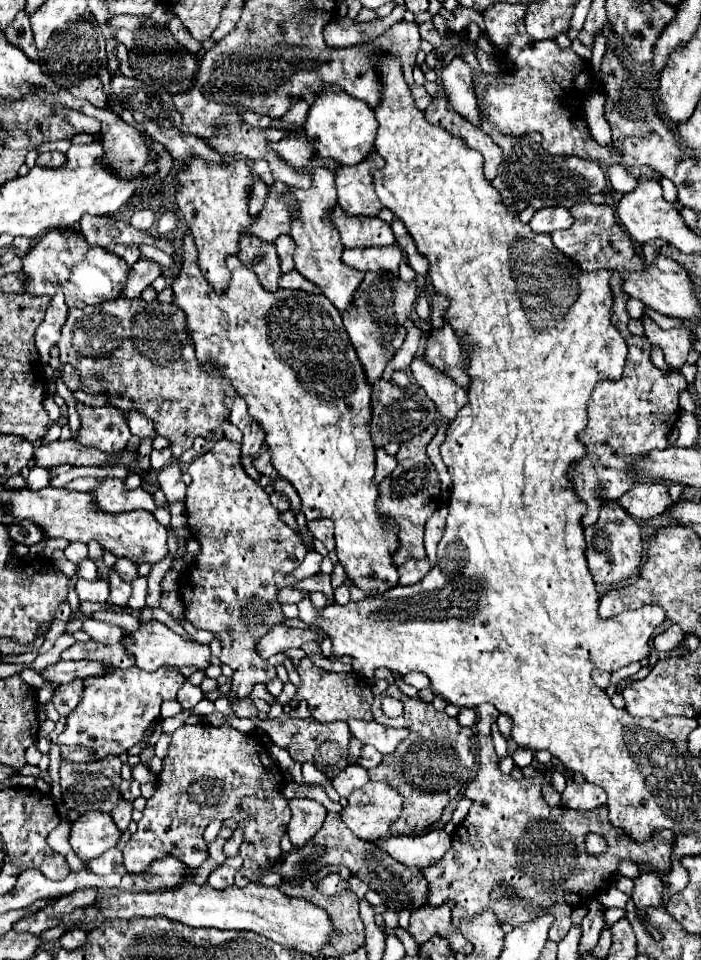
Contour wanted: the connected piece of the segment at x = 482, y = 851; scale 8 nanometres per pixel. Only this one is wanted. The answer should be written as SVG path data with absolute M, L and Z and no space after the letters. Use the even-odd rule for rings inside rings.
M479 704L475 708L477 712L477 738L479 738L479 772L477 776L467 784L465 796L473 802L467 818L463 820L463 830L461 824L453 832L451 848L449 852L433 864L433 868L425 868L423 876L429 880L429 904L437 906L445 900L457 900L457 908L453 910L453 918L459 920L473 920L485 910L491 910L497 920L507 922L511 926L519 926L523 922L531 922L537 918L535 910L525 910L517 912L517 904L531 904L533 908L547 908L551 904L573 904L573 906L587 906L591 898L595 898L605 886L617 876L619 862L629 858L633 860L641 870L649 868L659 874L667 874L671 870L671 836L669 832L661 832L661 836L645 842L645 844L633 844L619 828L613 828L609 818L607 818L607 806L599 806L593 812L573 812L569 808L551 808L541 796L541 782L543 776L537 778L523 778L515 780L509 774L503 774L499 770L499 756L497 756L491 735L491 728L499 716L497 708L493 704ZM589 832L601 834L607 840L607 850L603 854L589 854L585 848L585 836ZM495 888L503 890L513 890L513 898L503 898L499 902L489 900L491 892Z

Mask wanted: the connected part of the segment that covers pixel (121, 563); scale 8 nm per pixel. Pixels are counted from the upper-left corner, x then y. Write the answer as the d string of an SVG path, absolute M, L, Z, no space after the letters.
M119 558L119 560L117 560L115 570L119 572L119 576L121 576L125 582L133 582L133 580L139 576L137 564L133 564L131 560L125 560L125 558Z

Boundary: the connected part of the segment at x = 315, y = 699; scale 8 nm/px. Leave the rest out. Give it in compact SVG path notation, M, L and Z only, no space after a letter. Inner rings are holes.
M309 658L299 660L297 672L303 680L301 688L297 690L297 696L305 698L309 704L309 712L313 720L325 724L325 722L335 722L335 720L349 720L349 718L359 718L359 720L371 720L371 704L373 704L373 692L367 684L365 678L357 674L335 674L335 672L325 672L317 668Z

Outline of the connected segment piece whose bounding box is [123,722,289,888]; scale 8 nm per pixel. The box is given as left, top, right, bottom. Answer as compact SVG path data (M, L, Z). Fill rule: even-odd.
M199 722L195 725L184 724L177 728L171 736L169 754L163 758L163 770L157 776L155 794L147 800L147 808L143 810L143 818L137 824L137 832L129 838L123 848L123 860L127 872L143 872L157 856L165 856L165 852L173 852L179 860L183 860L189 868L195 868L193 856L205 856L203 830L213 820L233 818L239 828L245 832L245 842L241 844L239 855L243 858L242 868L235 875L235 885L243 888L250 883L259 883L265 868L265 856L277 856L281 852L279 840L289 824L289 808L287 800L281 796L283 774L277 764L273 764L271 756L263 748L263 744L253 734L241 734L229 724L221 728L207 726Z

